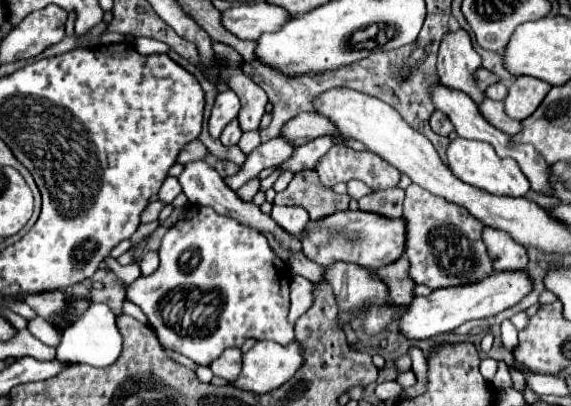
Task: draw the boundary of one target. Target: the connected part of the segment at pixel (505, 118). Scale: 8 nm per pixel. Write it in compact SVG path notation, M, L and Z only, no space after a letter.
M485 99L483 105L479 105L481 115L497 129L501 129L507 135L517 135L521 131L521 123L515 123L515 119L511 119L505 109L503 109L503 101L491 101Z

